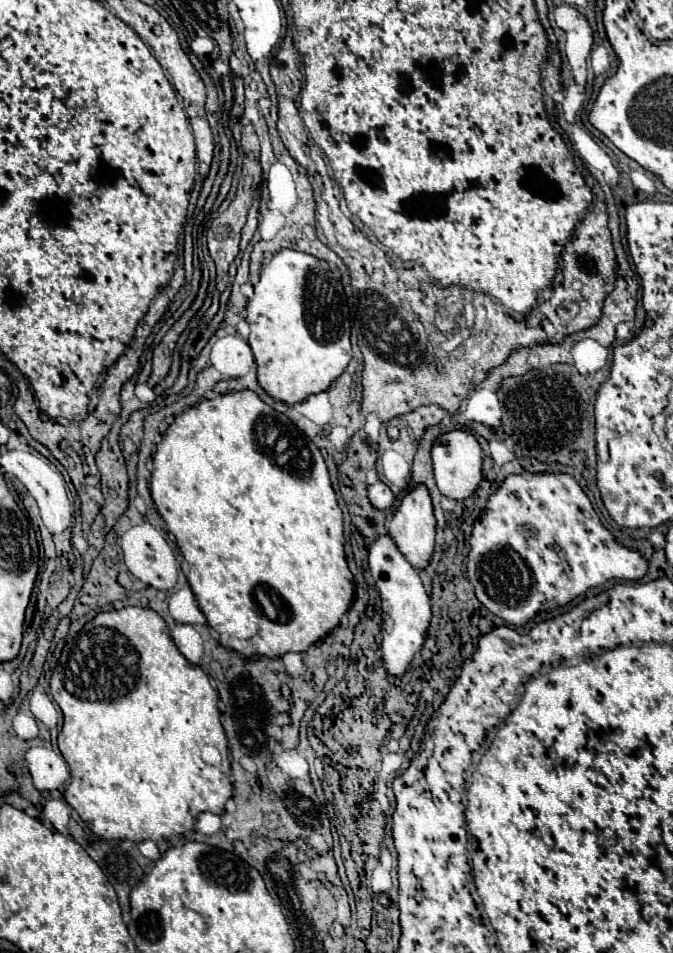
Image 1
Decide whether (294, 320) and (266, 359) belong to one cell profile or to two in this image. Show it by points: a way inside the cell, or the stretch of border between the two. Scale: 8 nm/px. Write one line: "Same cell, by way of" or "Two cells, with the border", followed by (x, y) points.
Same cell, by way of (271, 353)

